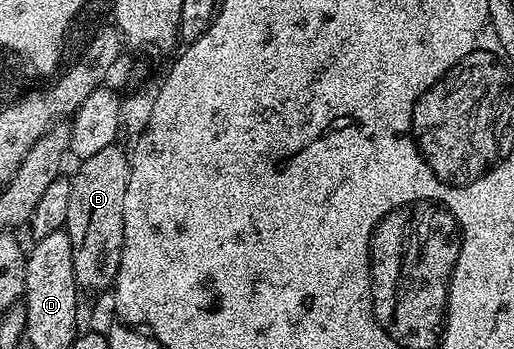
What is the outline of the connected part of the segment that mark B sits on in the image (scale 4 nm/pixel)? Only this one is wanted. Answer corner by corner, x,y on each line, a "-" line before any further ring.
112,146
85,158
70,177
69,218
65,230
73,242
73,274
84,293
106,293
119,273
118,257
123,247
125,190
129,186
131,162
126,151

